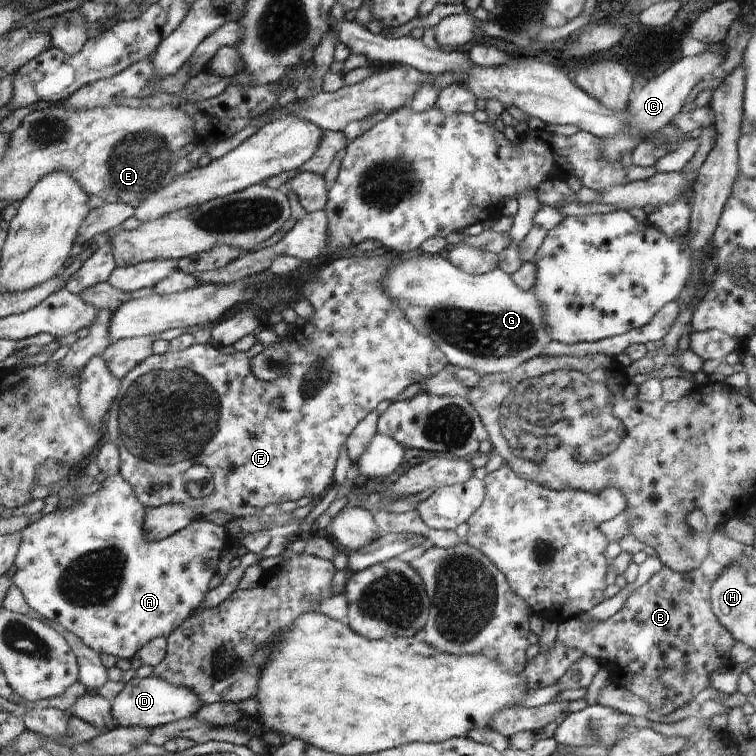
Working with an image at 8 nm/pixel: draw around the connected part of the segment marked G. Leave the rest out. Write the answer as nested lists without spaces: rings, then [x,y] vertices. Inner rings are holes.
[[[444,253],[422,254],[406,259],[393,254],[392,262],[394,264],[383,281],[384,292],[404,311],[420,334],[434,340],[436,346],[447,355],[448,362],[456,368],[475,370],[480,376],[507,373],[523,362],[542,355],[544,349],[551,344],[552,337],[548,332],[539,295],[532,292],[532,289],[525,291],[516,286],[511,274],[499,266],[488,274],[468,274],[447,259]]]

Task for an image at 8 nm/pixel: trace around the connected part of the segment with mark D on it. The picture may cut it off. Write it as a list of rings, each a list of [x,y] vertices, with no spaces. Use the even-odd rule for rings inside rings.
[[[156,676],[130,679],[111,703],[110,714],[115,720],[115,726],[122,728],[131,726],[154,728],[167,725],[174,721],[194,717],[194,714],[204,705],[194,690],[177,687],[175,684],[169,683],[167,679],[156,678]]]

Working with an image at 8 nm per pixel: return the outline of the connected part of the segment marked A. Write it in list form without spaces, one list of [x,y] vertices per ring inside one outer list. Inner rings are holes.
[[[119,472],[114,476],[108,476],[101,482],[102,488],[95,494],[82,495],[80,502],[68,510],[61,510],[60,514],[55,512],[44,515],[38,522],[30,523],[22,530],[24,535],[23,545],[20,548],[18,558],[16,558],[16,572],[12,577],[14,585],[21,588],[27,598],[28,604],[40,612],[47,620],[56,620],[66,631],[75,634],[82,642],[89,646],[99,655],[102,653],[115,656],[117,659],[124,658],[132,661],[132,658],[138,653],[148,642],[154,641],[155,638],[170,636],[175,632],[184,621],[187,620],[196,608],[204,602],[206,594],[210,590],[210,580],[218,573],[218,564],[222,551],[226,548],[228,542],[228,532],[225,526],[216,525],[208,521],[193,520],[190,525],[186,525],[178,533],[172,534],[171,537],[165,538],[158,542],[148,542],[147,531],[144,522],[147,518],[148,508],[140,502],[138,495],[135,493],[134,487]]]

